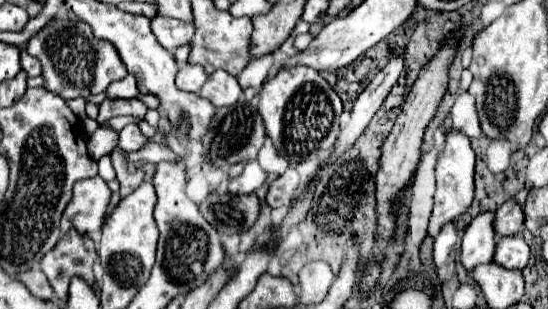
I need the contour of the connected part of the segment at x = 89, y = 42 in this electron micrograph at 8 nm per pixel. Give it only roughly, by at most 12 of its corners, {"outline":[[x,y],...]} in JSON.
{"outline":[[53,19],[27,53],[43,89],[75,99],[127,75],[83,21]]}

